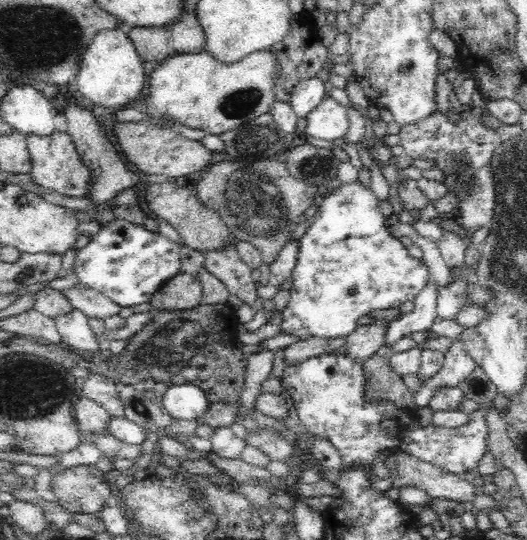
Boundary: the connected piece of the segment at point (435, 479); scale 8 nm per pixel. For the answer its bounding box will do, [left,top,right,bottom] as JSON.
[389,452,476,503]

